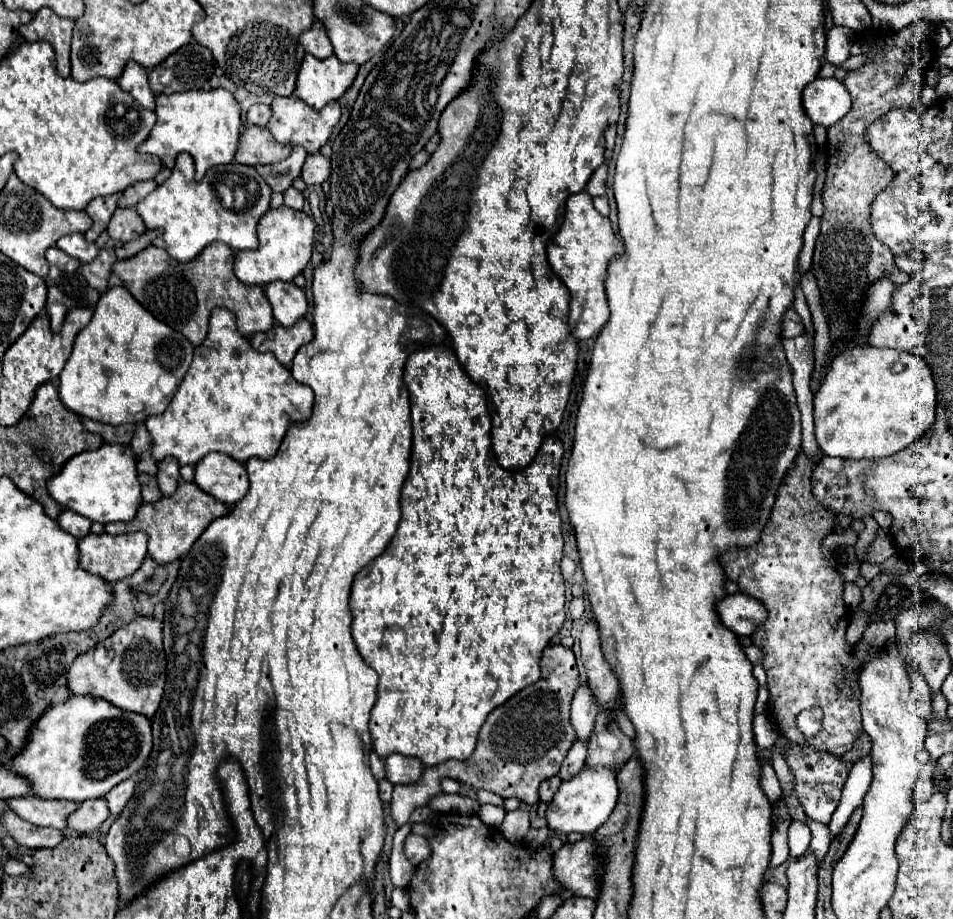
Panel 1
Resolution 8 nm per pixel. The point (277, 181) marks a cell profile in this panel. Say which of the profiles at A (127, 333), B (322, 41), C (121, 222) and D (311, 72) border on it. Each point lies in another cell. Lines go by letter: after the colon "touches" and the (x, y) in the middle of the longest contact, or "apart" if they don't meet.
A: apart
B: apart
C: apart
D: apart

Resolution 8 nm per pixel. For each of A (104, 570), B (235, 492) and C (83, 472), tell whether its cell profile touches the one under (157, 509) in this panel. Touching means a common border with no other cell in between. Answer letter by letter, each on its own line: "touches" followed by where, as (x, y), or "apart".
A: touches (147, 538)
B: touches (209, 494)
C: touches (135, 513)

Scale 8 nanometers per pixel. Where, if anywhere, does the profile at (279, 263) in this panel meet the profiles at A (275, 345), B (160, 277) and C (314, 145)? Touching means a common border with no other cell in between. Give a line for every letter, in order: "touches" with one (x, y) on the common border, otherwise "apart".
A: apart
B: touches (237, 277)
C: apart

